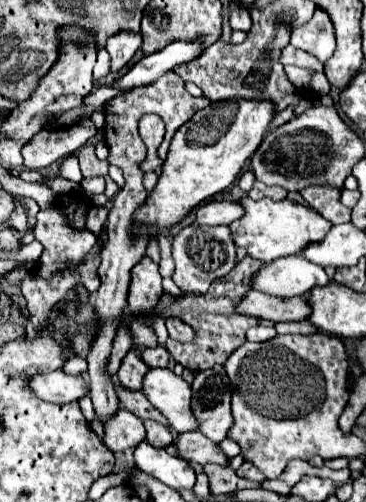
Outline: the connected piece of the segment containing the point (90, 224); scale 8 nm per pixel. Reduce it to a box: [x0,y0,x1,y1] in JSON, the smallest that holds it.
[86,207,108,233]

